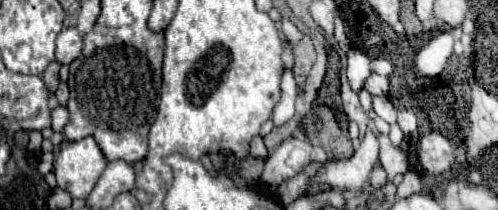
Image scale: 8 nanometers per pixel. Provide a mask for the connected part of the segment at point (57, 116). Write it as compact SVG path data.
M62 106L52 110L52 130L62 130L66 124L68 124L68 110Z

